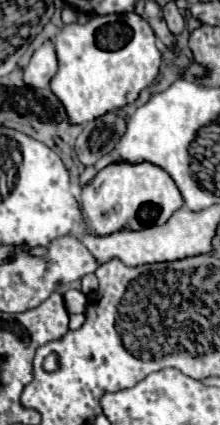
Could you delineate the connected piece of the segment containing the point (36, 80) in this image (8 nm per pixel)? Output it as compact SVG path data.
M51 40L43 42L41 48L37 48L25 68L25 80L33 88L47 88L51 78L57 72L57 54Z

